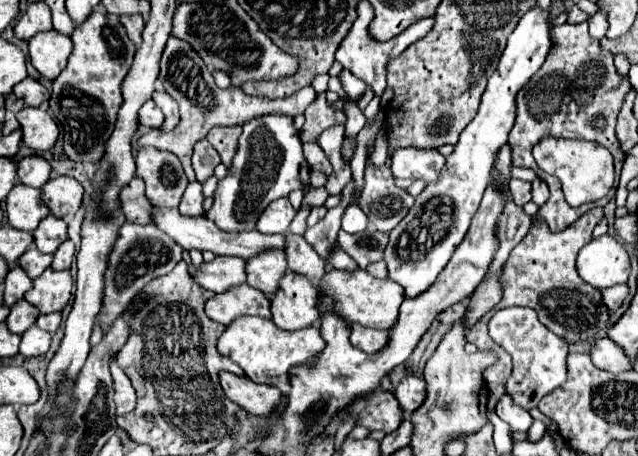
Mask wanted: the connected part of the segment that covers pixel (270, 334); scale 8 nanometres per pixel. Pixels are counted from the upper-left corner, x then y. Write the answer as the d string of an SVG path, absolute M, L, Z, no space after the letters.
M235 318L231 326L225 328L217 342L217 350L223 356L229 356L235 360L247 378L259 384L271 384L277 386L281 392L287 392L289 388L289 368L305 364L309 358L319 354L325 348L325 340L321 338L317 328L307 330L293 330L287 334L287 330L279 330L269 318Z

